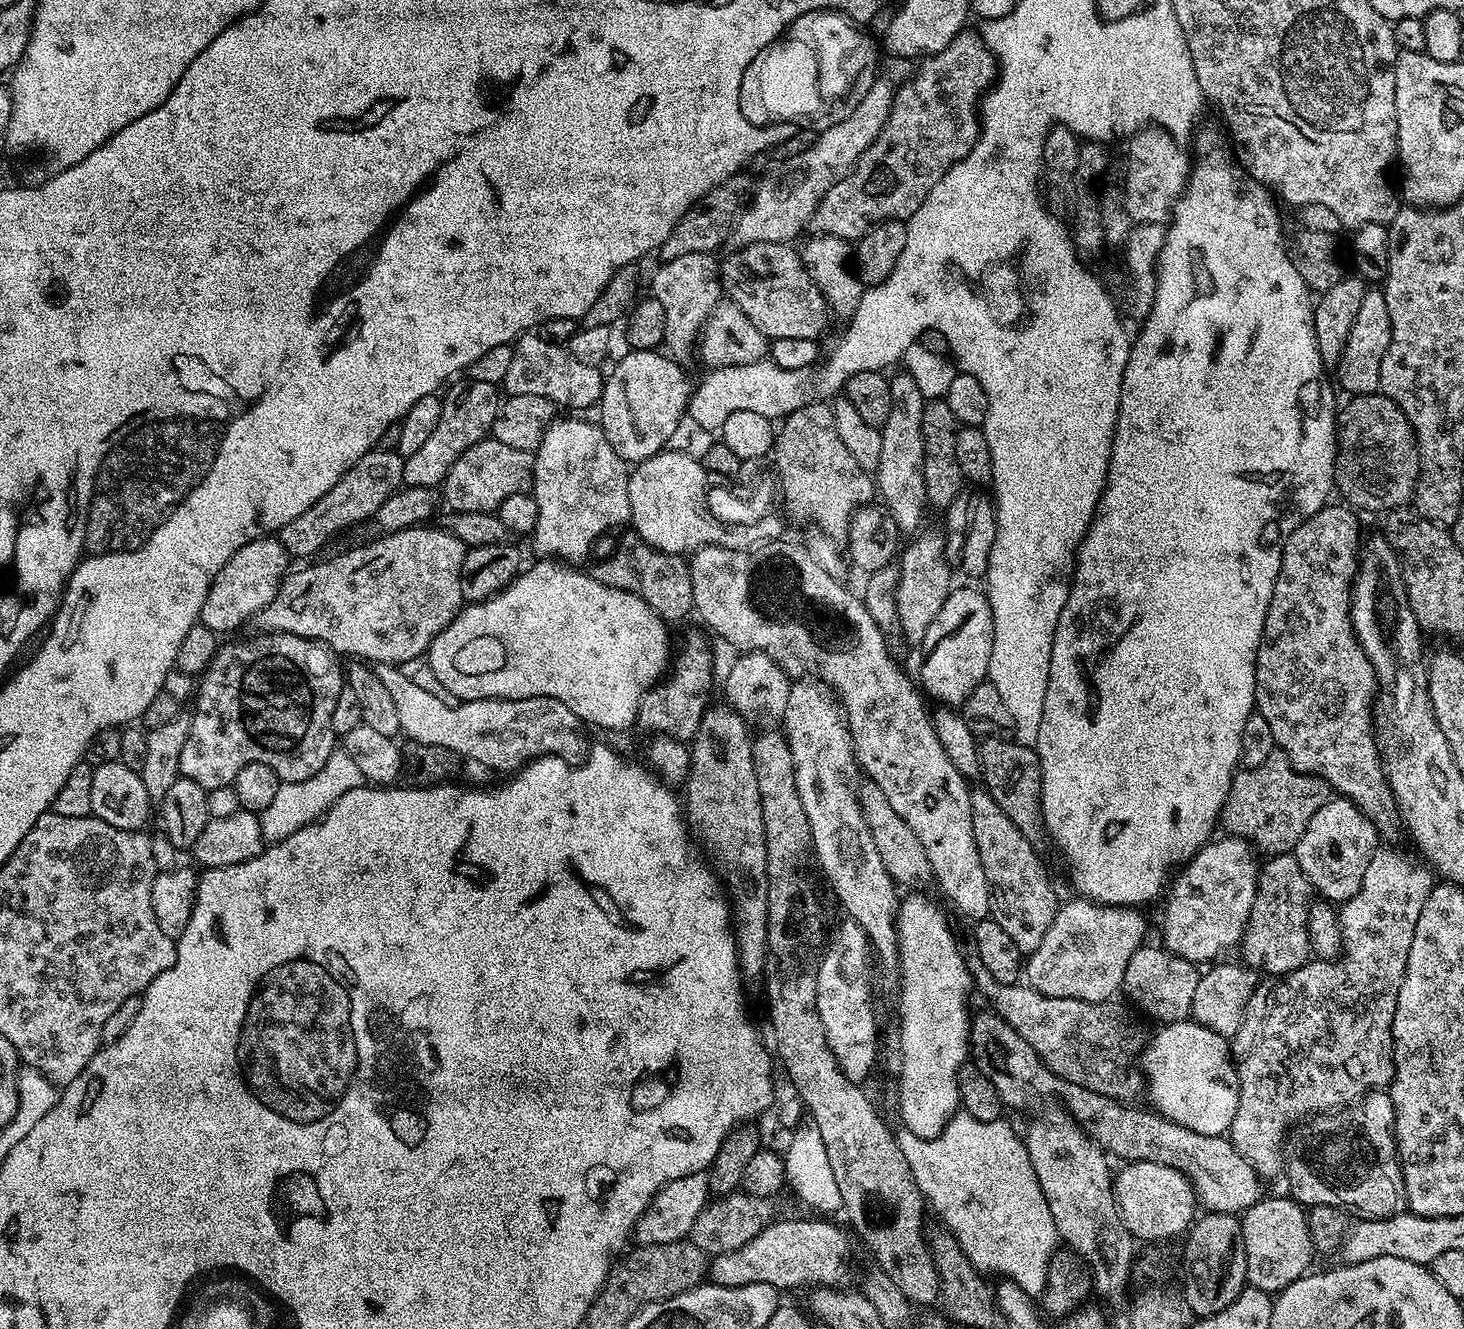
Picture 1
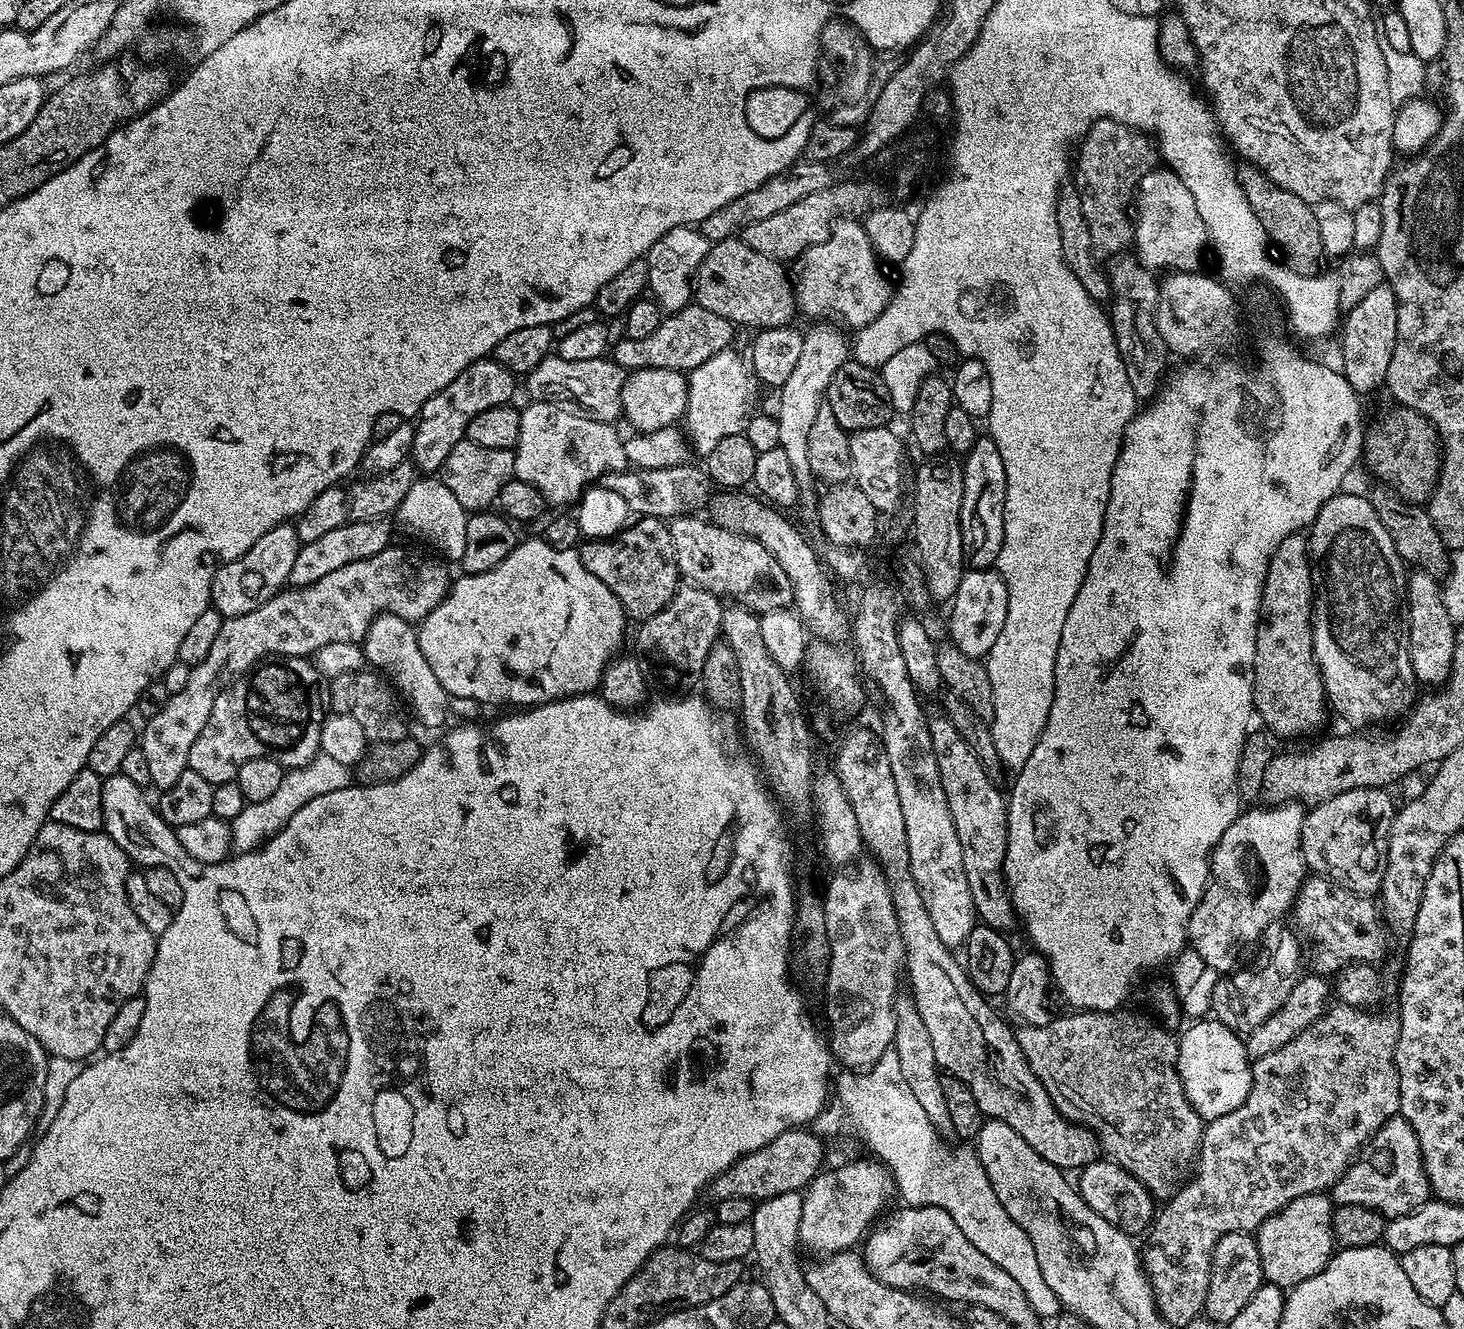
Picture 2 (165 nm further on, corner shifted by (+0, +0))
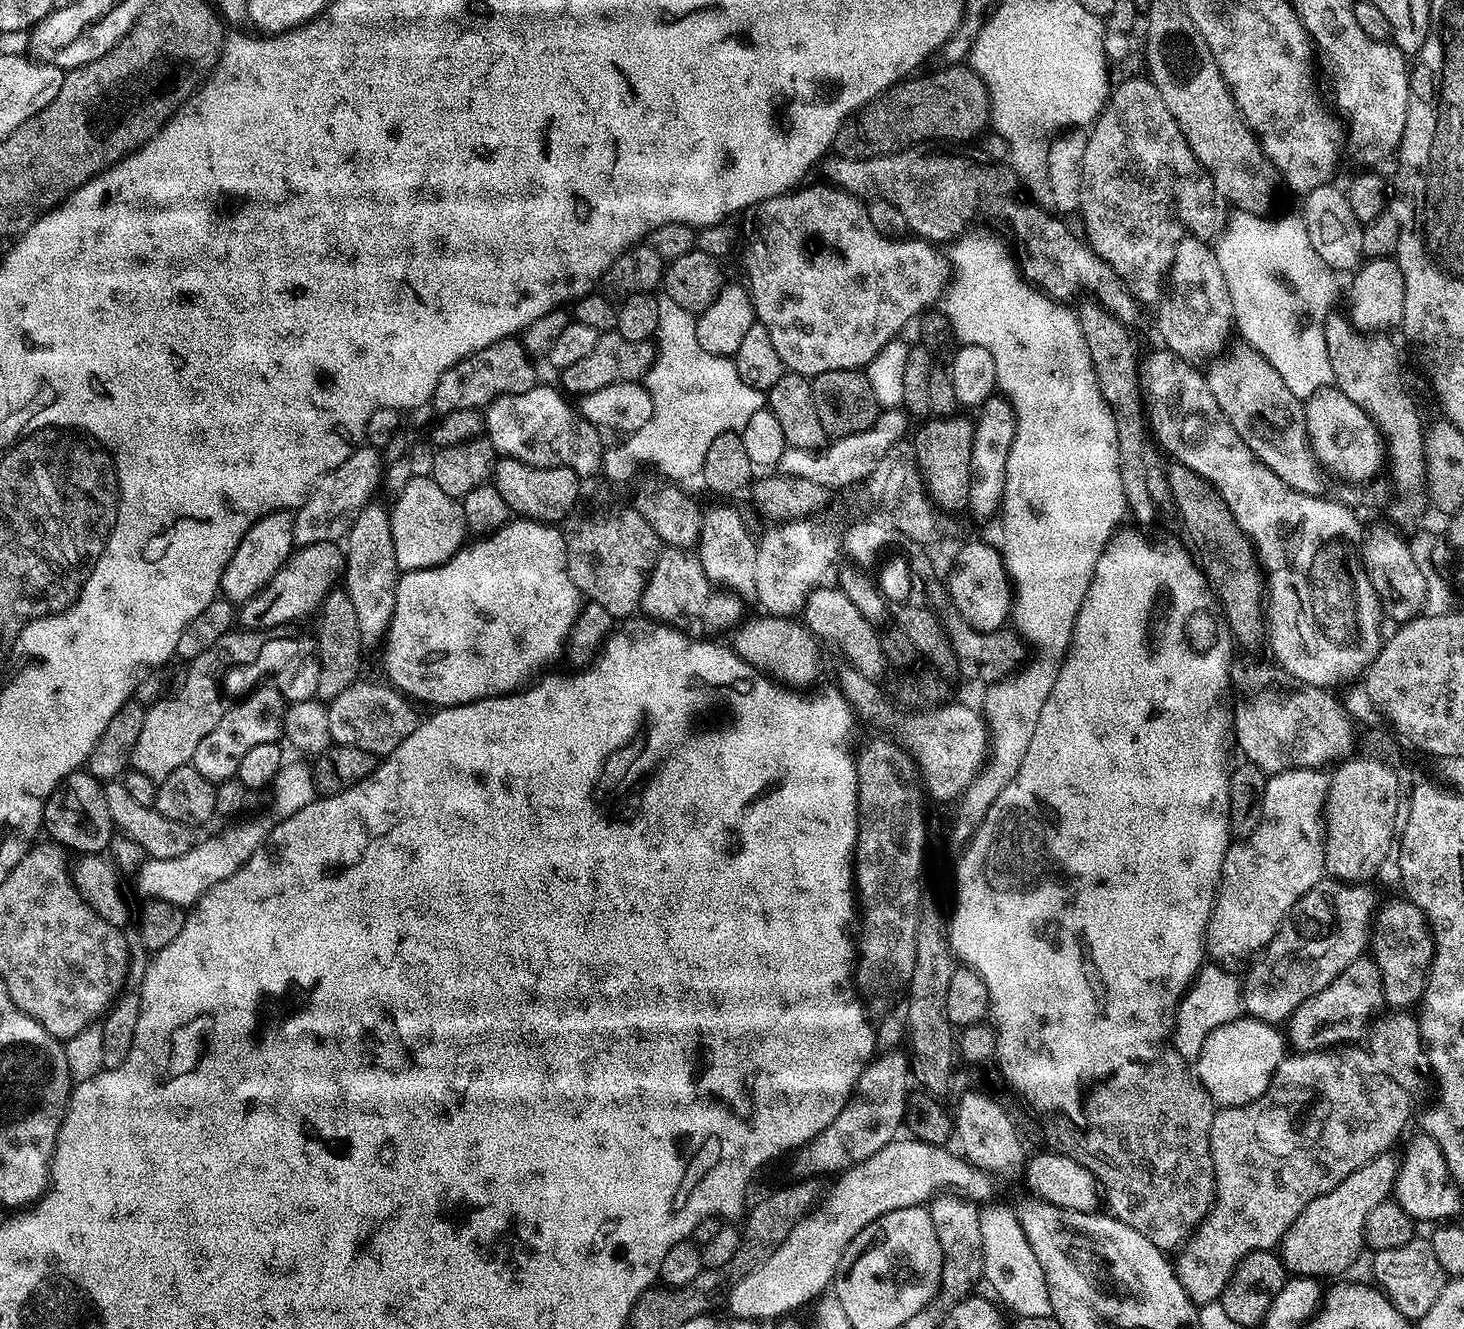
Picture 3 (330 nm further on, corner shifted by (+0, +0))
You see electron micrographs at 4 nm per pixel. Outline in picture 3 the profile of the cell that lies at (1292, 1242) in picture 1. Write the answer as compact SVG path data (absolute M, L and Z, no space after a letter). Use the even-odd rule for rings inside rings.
M1391 1151L1383 1152L1378 1158L1366 1162L1350 1178L1338 1182L1330 1194L1322 1194L1294 1218L1290 1230L1280 1240L1278 1255L1285 1269L1292 1276L1340 1276L1365 1251L1364 1227L1366 1218L1379 1203L1393 1195L1396 1186L1397 1157Z

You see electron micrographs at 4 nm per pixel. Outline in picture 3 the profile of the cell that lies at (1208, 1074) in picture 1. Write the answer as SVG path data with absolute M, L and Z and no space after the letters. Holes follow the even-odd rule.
M1241 1018L1218 1026L1218 1030L1211 1032L1206 1042L1202 1042L1202 1050L1194 1058L1194 1075L1217 1105L1225 1108L1240 1108L1243 1104L1253 1104L1268 1089L1272 1075L1276 1073L1276 1067L1283 1062L1285 1055L1286 1036L1277 1025Z

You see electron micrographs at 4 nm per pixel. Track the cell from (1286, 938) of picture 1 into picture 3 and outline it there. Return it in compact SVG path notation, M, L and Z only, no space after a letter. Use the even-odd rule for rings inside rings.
M1407 898L1399 899L1388 900L1385 904L1383 901L1377 907L1370 932L1370 952L1382 974L1385 1005L1394 1010L1408 1010L1424 999L1436 945L1432 942L1432 929L1428 927L1424 911Z

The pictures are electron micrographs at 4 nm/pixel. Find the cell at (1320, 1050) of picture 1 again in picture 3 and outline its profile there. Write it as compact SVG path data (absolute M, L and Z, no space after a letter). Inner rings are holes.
M1333 1046L1325 1048L1322 1052L1302 1052L1299 1054L1288 1054L1278 1067L1276 1073L1272 1075L1270 1086L1257 1098L1253 1104L1243 1104L1240 1108L1225 1108L1212 1113L1212 1125L1210 1126L1210 1154L1214 1162L1214 1174L1216 1175L1216 1198L1212 1202L1212 1209L1208 1211L1208 1216L1198 1225L1195 1232L1180 1245L1174 1256L1174 1267L1178 1282L1182 1282L1182 1290L1192 1300L1193 1304L1214 1304L1219 1301L1221 1294L1224 1293L1226 1282L1230 1282L1232 1271L1238 1266L1238 1262L1246 1254L1251 1252L1267 1252L1275 1249L1280 1240L1290 1230L1294 1218L1314 1202L1322 1194L1330 1194L1338 1186L1338 1182L1343 1182L1345 1178L1350 1178L1354 1170L1366 1166L1374 1158L1378 1158L1383 1152L1389 1151L1392 1143L1404 1132L1404 1127L1408 1124L1408 1111L1412 1104L1410 1094L1402 1088L1393 1078L1382 1074L1374 1066L1372 1053L1360 1046Z

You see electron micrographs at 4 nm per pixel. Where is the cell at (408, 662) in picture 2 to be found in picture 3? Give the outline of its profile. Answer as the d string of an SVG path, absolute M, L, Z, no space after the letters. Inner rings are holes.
M376 502L361 508L351 521L346 543L348 548L346 547L344 557L342 584L350 602L354 602L354 614L358 618L358 636L365 645L379 645L387 637L388 628L392 625L398 579L389 509L379 508Z

